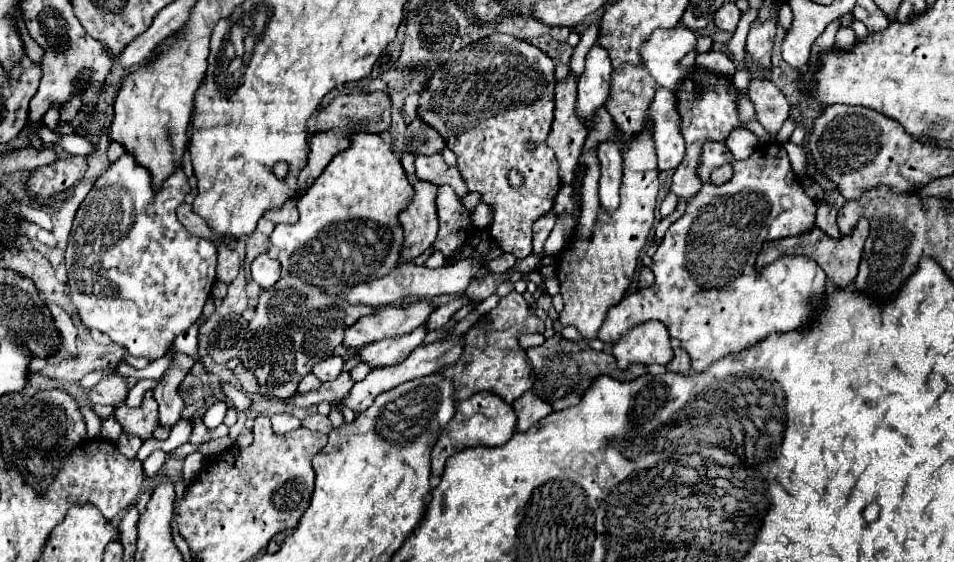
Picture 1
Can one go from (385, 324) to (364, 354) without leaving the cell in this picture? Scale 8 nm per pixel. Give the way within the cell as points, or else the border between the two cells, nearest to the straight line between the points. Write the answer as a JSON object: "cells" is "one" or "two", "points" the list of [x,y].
{"cells":"two","points":[[353,350],[359,350],[361,347],[370,346],[371,343],[376,343],[386,338],[406,335],[417,327],[426,326]]}

